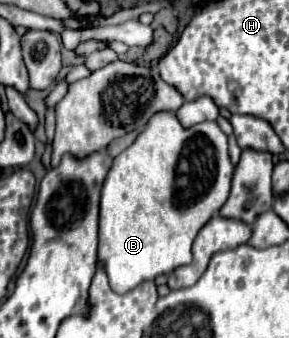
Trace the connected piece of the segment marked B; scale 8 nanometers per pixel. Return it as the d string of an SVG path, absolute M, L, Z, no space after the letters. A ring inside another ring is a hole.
M157 113L155 117L151 117L151 121L147 123L147 127L141 131L141 135L135 139L135 143L125 149L121 155L117 155L113 159L113 167L107 173L107 179L103 183L101 189L101 219L99 219L99 261L103 263L103 269L109 277L109 285L115 293L129 293L131 289L135 289L137 285L141 285L143 281L153 281L157 275L169 275L171 271L175 271L177 267L189 265L191 263L191 245L199 233L199 229L223 207L223 201L227 201L229 197L229 189L231 189L231 177L233 177L233 163L229 159L227 153L227 135L219 129L217 123L213 121L205 121L199 123L191 129L183 129L179 125L179 121L175 121L175 113Z

